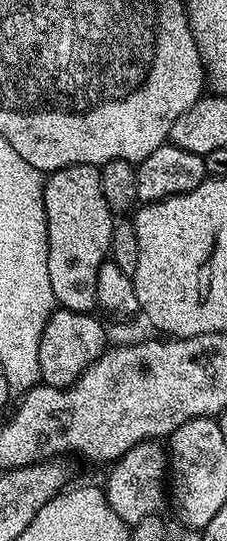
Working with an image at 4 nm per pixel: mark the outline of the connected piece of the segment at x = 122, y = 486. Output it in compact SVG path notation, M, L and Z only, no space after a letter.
M147 440L136 444L123 458L109 467L104 489L108 504L127 524L135 524L146 516L158 514L168 498L168 454L163 443Z

